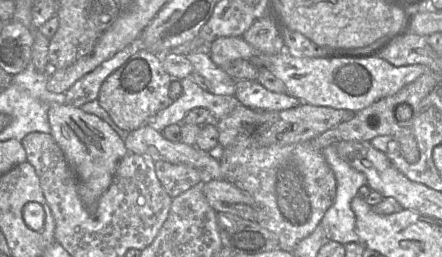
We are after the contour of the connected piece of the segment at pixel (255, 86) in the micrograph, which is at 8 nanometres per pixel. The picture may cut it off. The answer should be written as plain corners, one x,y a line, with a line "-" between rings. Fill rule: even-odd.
238,80
234,96
245,107
254,110
280,111
296,107
300,101
287,93
275,93
258,81

